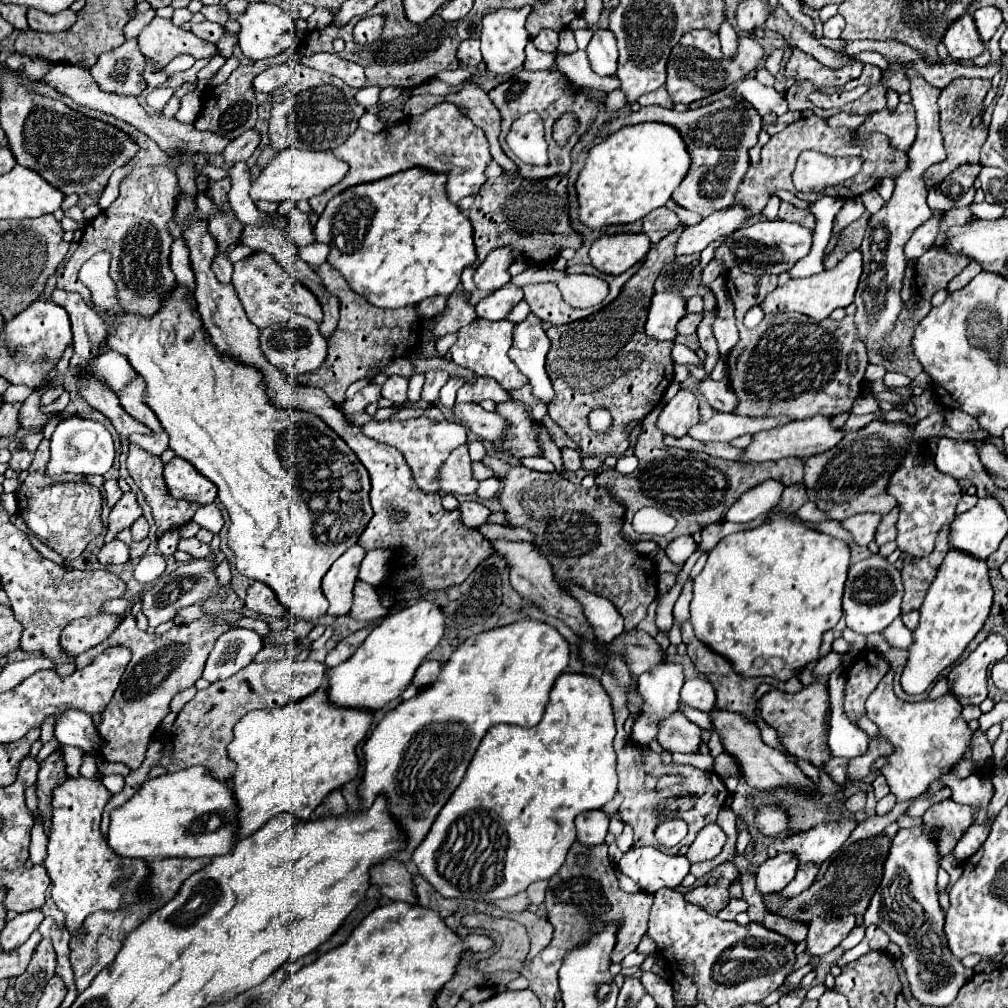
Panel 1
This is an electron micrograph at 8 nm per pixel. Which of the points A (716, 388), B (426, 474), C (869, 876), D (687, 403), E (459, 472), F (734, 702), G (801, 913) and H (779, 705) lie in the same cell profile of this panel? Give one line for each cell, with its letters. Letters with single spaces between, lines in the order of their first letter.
A
B
C G
D
E
F
H

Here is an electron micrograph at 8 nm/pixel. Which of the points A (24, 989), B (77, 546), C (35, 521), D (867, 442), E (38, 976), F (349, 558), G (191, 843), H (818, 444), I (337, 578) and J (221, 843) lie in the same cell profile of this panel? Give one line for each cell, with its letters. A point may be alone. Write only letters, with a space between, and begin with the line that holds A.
A E
B C
D
F I
G J
H

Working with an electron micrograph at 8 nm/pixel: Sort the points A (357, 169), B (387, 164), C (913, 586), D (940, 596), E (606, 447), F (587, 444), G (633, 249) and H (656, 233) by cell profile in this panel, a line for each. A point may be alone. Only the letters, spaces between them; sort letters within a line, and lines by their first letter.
A B
C
D
E F
G
H

